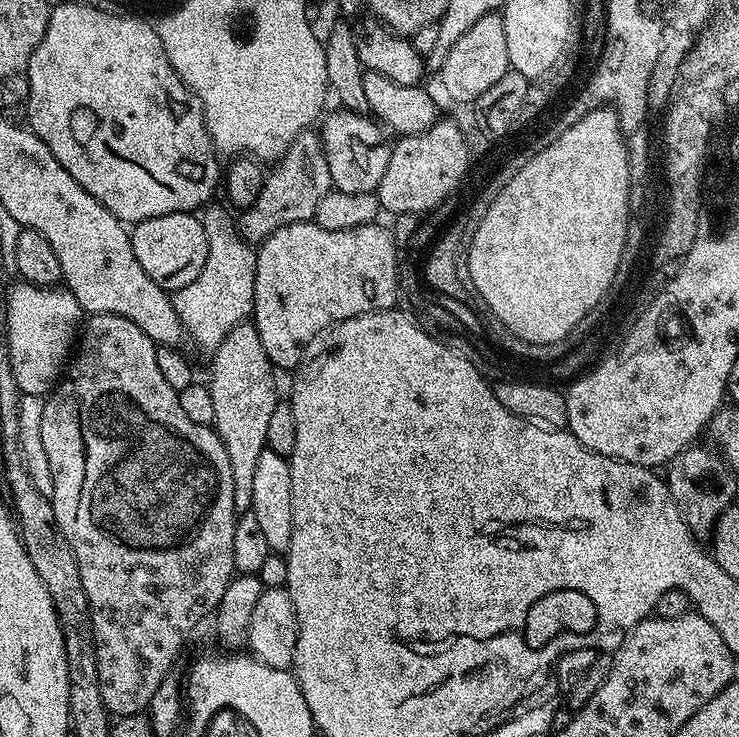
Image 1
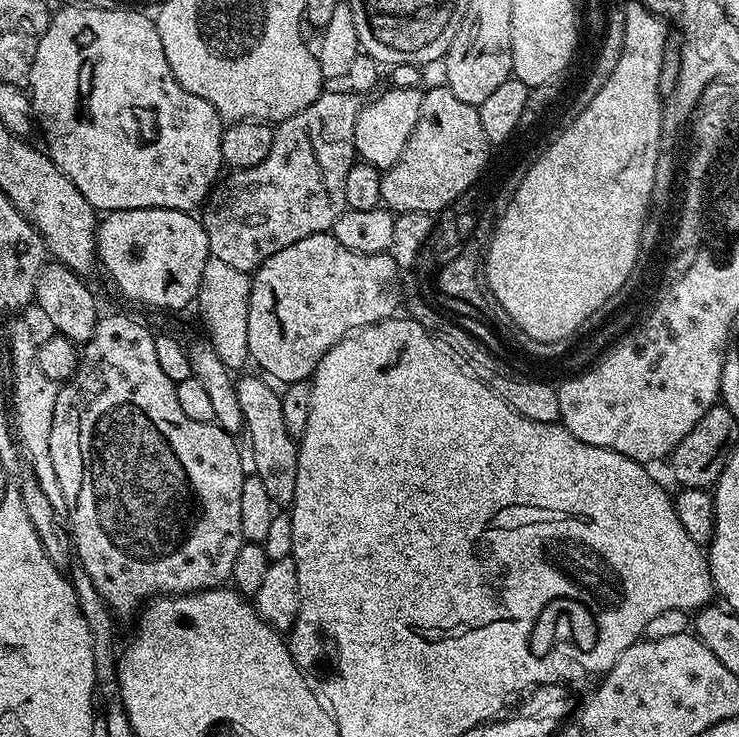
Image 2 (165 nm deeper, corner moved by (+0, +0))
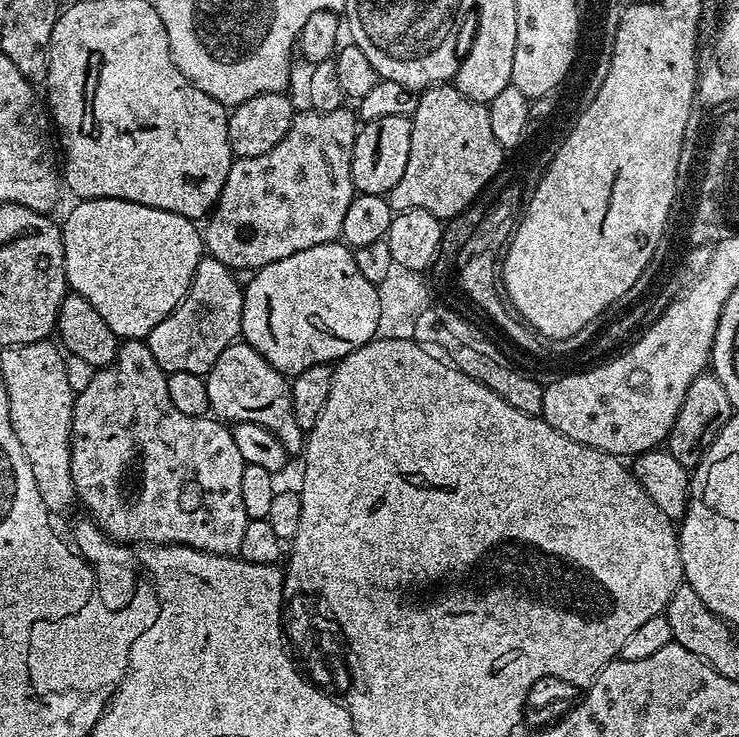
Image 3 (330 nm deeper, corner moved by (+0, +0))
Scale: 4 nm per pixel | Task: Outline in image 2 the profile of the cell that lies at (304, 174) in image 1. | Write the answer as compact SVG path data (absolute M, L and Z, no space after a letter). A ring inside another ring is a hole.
M325 90L306 110L298 110L274 128L274 146L258 166L229 171L209 192L203 205L202 223L208 239L208 251L214 258L234 266L234 270L252 274L278 250L302 242L314 234L331 233L334 222L346 211L346 174L357 159L354 146L354 122L364 109L366 100L359 92Z

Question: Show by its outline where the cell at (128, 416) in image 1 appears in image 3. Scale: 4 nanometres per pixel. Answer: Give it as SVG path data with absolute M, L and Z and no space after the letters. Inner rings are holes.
M126 340L116 352L114 362L104 368L95 369L91 373L88 385L75 393L72 401L72 453L70 454L70 474L74 478L77 501L88 507L87 515L104 532L109 540L125 546L143 546L145 544L181 544L194 550L213 552L219 556L235 556L242 546L242 534L248 525L246 506L242 503L242 470L244 459L232 437L229 425L219 424L208 416L191 416L181 414L170 402L168 377L154 362L154 354L150 354L144 340Z

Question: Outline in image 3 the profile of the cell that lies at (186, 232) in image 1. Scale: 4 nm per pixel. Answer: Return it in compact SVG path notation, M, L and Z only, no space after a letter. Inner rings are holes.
M94 198L76 202L68 217L62 220L62 231L64 269L69 289L75 295L86 298L86 302L102 314L106 326L110 326L121 341L144 340L150 330L162 322L162 318L170 315L184 301L194 278L194 270L206 252L201 229L193 221L170 210L158 210L154 206L142 206L122 198Z

